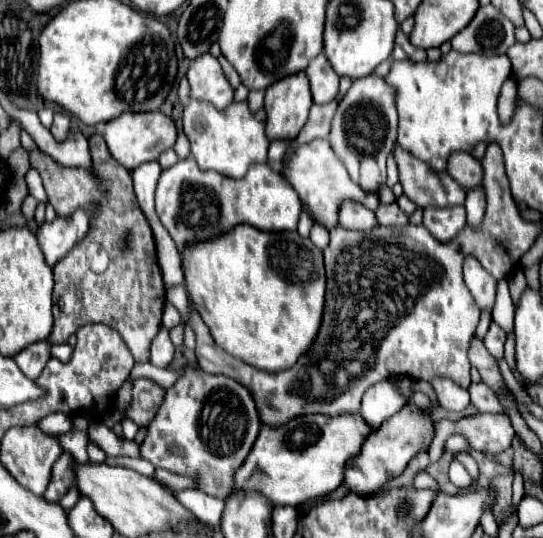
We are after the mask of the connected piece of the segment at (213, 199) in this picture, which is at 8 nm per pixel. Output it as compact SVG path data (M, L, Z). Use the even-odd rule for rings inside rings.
M187 158L161 172L155 194L155 212L181 252L187 242L215 238L237 224L251 224L265 232L295 232L301 216L301 200L283 174L269 164L251 166L245 178L237 182L233 178L223 178L213 170L203 172L195 166L193 158ZM185 204L193 204L193 212L185 208Z

